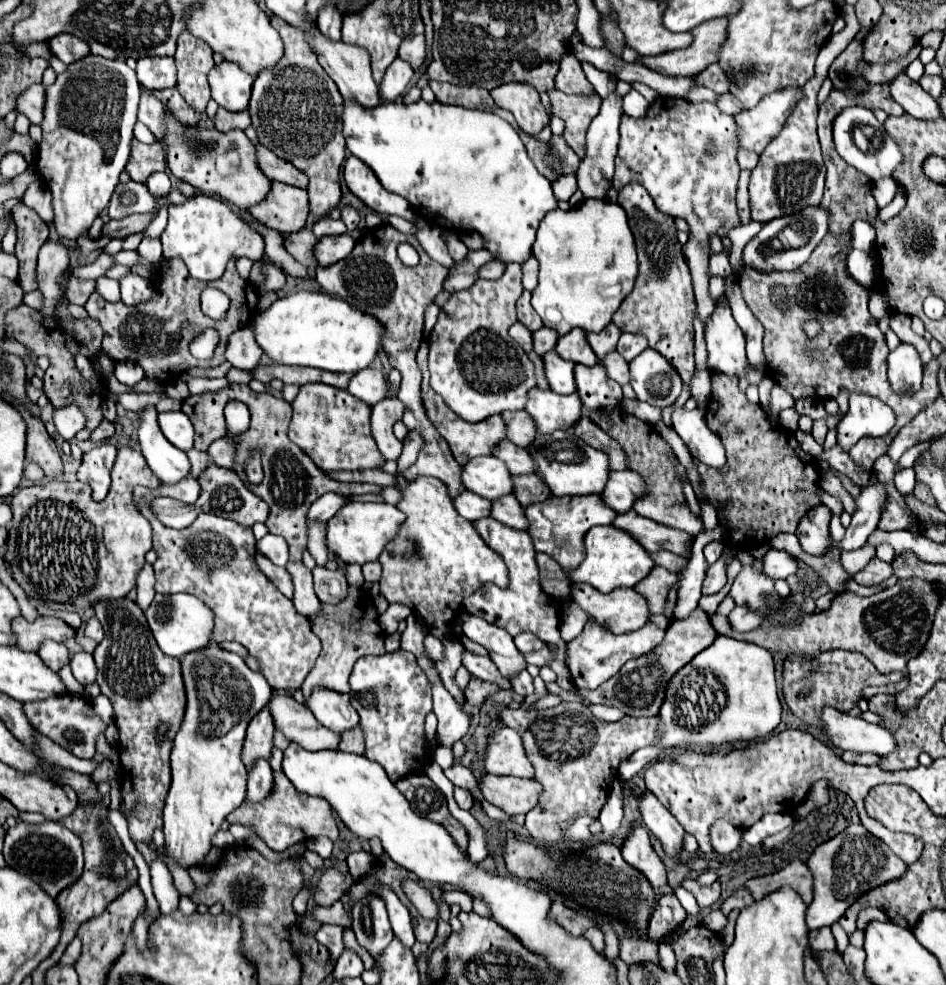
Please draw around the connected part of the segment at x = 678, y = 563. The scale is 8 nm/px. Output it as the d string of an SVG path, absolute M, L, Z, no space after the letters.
M654 552L654 554L650 554L650 558L654 560L656 566L662 566L662 568L666 568L672 574L680 572L680 568L684 564L684 558L682 556L676 556L672 552Z

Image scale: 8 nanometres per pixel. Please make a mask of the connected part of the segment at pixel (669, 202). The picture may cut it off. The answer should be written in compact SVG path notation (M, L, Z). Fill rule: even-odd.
M658 96L644 118L636 120L624 114L620 120L620 144L612 186L620 190L624 184L636 180L648 190L660 212L688 222L690 240L684 246L684 258L694 278L696 312L704 324L716 306L716 300L708 294L708 236L726 236L730 228L740 224L736 214L736 184L740 174L736 152L734 118L710 102L690 104L680 98ZM678 162L708 162L708 170L690 166L688 170L680 170Z

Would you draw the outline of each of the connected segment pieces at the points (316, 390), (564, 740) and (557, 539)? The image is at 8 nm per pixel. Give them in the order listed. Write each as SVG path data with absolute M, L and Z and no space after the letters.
M304 384L292 402L292 410L288 438L323 471L364 470L384 464L384 456L370 432L370 406L356 400L350 392L328 384Z
M568 702L538 712L496 706L496 714L504 726L514 728L522 736L526 756L536 770L534 780L542 784L538 804L526 814L526 830L534 840L544 844L558 844L564 834L562 824L568 820L578 816L598 818L608 798L608 776L618 772L620 760L654 744L660 724L658 716L636 720L624 716L618 722L602 722L592 716L588 706Z
M586 494L586 496L566 496L566 498L552 498L544 502L536 502L524 508L524 514L528 518L528 534L532 536L532 544L536 552L546 552L554 560L562 564L566 572L576 568L584 558L584 544L582 538L588 532L590 526L596 524L612 524L616 514L612 508L608 508L598 494Z

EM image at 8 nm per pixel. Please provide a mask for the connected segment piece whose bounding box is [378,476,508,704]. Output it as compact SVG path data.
M418 476L406 482L400 492L402 500L396 508L406 514L406 520L402 522L398 536L386 544L378 558L382 564L380 594L390 604L408 606L424 620L430 634L442 640L446 656L442 662L436 662L436 670L440 672L448 692L458 700L458 704L464 704L464 694L456 688L454 674L462 666L462 652L466 652L466 648L448 632L450 622L460 610L462 600L482 584L494 582L504 588L508 584L508 568L502 556L490 550L472 524L454 510L452 498L438 478Z

